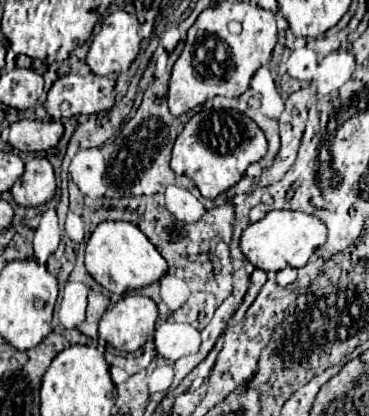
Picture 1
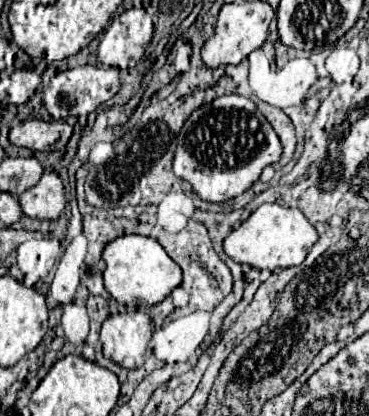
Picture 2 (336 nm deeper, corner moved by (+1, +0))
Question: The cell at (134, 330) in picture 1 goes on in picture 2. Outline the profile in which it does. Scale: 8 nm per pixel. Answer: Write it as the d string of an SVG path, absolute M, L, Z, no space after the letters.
M145 312L115 314L103 322L103 356L123 368L139 368L153 336L153 322Z

